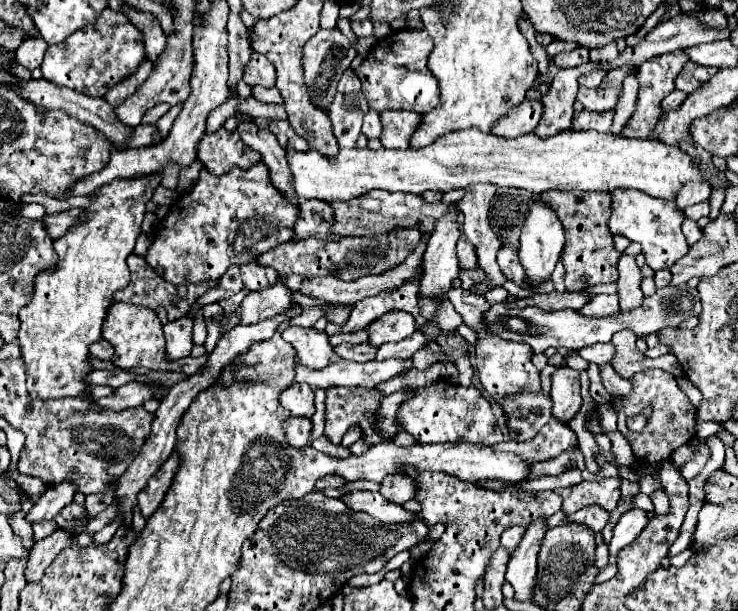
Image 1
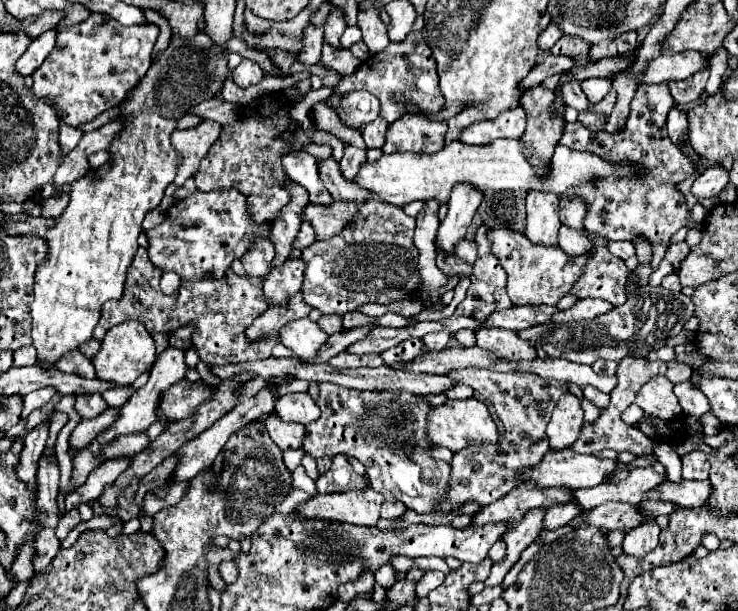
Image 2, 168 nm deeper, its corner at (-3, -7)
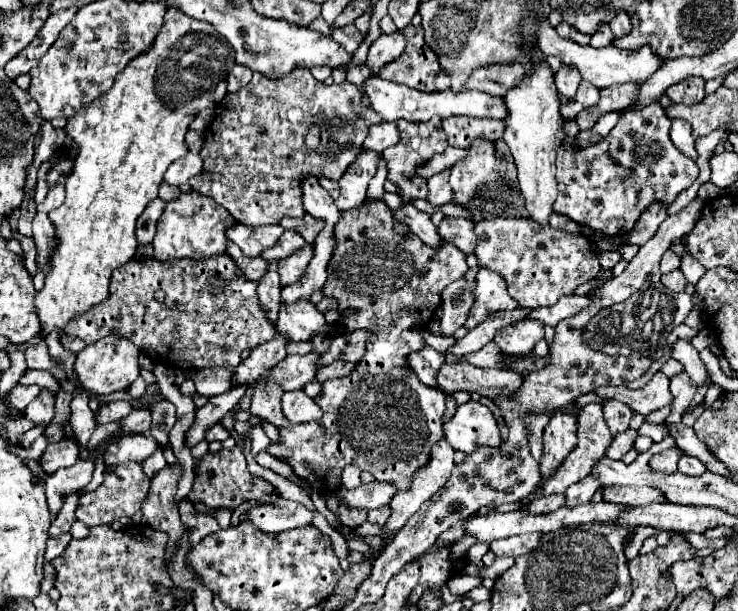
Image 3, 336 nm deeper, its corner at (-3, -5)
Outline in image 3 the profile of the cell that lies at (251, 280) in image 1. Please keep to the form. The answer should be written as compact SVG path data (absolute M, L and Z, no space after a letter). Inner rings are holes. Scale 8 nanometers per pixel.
M235 224L227 228L227 238L233 240L243 250L243 254L251 258L259 256L265 248L271 248L279 240L281 234L283 234L283 228L279 224L257 226L257 228Z

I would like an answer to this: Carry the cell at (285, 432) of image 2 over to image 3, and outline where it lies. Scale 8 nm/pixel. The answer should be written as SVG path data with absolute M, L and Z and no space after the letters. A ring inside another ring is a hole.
M259 378L255 380L255 394L251 396L251 414L259 416L267 422L271 422L273 426L283 426L287 424L287 418L281 412L281 396L283 390L279 390L279 386L263 386L263 382L259 382Z

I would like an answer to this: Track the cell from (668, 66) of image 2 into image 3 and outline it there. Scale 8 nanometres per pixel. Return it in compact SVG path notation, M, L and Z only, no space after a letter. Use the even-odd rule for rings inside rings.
M537 18L537 42L539 48L547 54L547 56L557 56L563 64L575 66L581 76L585 80L589 80L593 86L597 88L607 88L613 84L625 84L625 82L645 82L655 70L659 70L659 66L663 64L663 60L655 58L655 54L651 52L651 48L643 46L637 52L629 52L629 50L619 50L615 46L607 46L607 48L593 48L593 46L581 46L577 42L571 42L567 38L561 38L557 34L557 30L545 20L545 18Z

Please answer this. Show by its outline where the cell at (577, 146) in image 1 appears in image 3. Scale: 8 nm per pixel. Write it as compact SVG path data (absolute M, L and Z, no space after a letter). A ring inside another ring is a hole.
M447 146L447 150L445 150L443 154L437 154L437 156L433 156L427 164L419 166L419 168L417 168L417 174L419 174L419 176L423 176L423 178L431 178L433 174L443 172L445 168L451 168L457 160L465 158L465 154L467 154L467 150Z

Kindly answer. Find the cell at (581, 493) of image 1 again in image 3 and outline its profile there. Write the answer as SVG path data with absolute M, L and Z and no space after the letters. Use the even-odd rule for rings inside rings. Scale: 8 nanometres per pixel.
M673 446L665 452L659 452L651 458L651 466L657 470L657 472L663 472L663 474L671 474L671 472L677 472L677 462L679 458L683 456L683 450Z

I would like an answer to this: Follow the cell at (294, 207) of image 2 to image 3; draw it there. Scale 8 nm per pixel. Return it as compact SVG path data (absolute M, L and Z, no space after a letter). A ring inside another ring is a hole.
M271 262L267 276L257 282L257 296L259 296L259 304L263 306L263 312L267 312L267 318L275 322L281 304L281 282L277 274L277 262Z

